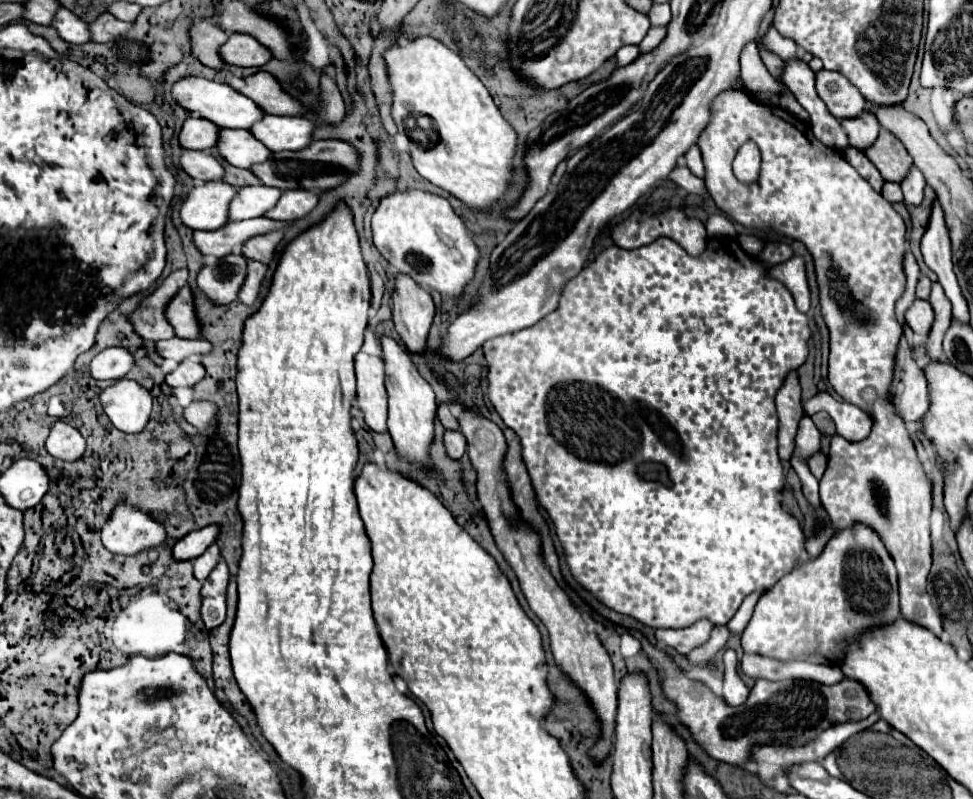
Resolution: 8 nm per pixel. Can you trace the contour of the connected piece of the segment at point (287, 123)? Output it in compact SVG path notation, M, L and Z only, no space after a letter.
M264 116L250 128L252 136L270 148L270 152L306 148L312 140L312 130L314 124L302 116Z

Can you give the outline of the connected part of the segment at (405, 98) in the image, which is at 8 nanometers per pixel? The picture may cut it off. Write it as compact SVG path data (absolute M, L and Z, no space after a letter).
M416 36L406 44L394 44L382 54L382 58L386 62L392 90L392 118L398 130L406 132L412 142L410 154L418 174L472 208L488 208L504 194L504 188L512 176L510 164L516 148L516 132L502 118L486 86L458 54L432 36Z

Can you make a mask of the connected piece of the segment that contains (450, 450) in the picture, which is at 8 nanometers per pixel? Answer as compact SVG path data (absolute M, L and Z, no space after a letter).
M446 430L444 432L444 448L446 448L446 454L454 460L460 460L466 452L466 438L462 436L462 432L452 432L452 430Z

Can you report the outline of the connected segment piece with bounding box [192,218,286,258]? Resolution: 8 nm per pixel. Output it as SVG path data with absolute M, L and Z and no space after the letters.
M250 218L250 220L240 220L240 222L228 222L218 230L194 232L192 242L202 256L222 258L230 252L238 254L238 248L242 246L242 240L248 240L256 234L266 234L266 232L272 232L272 230L280 230L282 226L286 226L286 222L274 224L274 220Z

